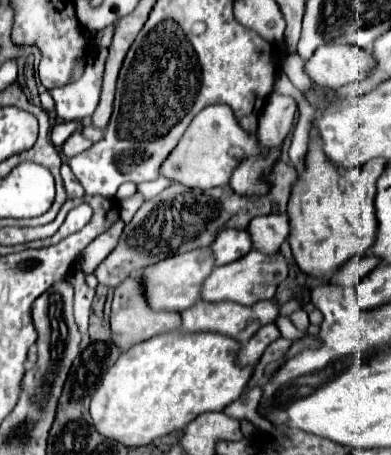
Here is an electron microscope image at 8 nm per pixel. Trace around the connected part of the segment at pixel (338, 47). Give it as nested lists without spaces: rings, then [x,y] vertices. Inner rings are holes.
[[[326,44],[326,46],[318,48],[310,60],[306,60],[304,72],[308,74],[308,78],[310,78],[316,86],[338,90],[338,88],[342,88],[342,86],[346,86],[346,84],[350,84],[350,82],[364,80],[364,78],[370,74],[372,66],[374,66],[372,54],[364,52],[364,50],[358,48],[358,46],[352,46],[352,44]]]

